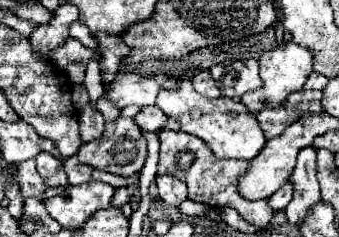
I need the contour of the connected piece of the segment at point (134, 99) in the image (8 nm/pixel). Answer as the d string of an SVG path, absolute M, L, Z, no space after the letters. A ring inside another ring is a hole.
M118 73L114 83L110 85L106 97L118 107L126 105L156 105L158 91L162 89L176 89L176 81L164 75L152 75L152 77L142 77L134 73Z

